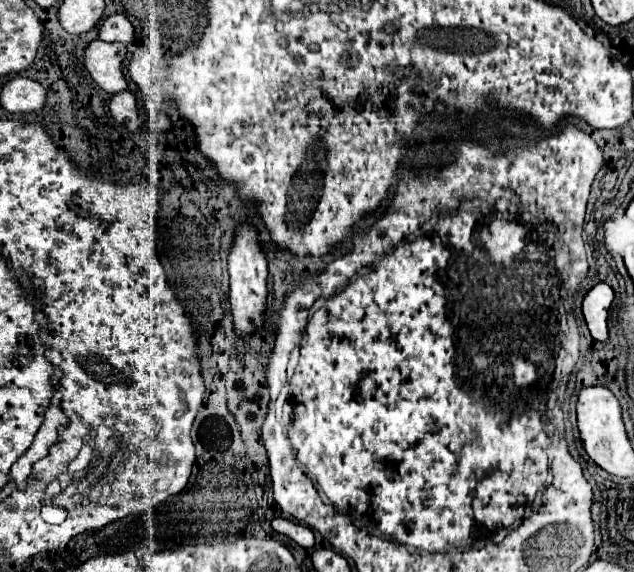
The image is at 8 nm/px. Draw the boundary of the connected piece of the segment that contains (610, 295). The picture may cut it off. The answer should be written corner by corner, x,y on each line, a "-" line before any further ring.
604,282
592,286
584,296
582,314
594,340
600,342
608,340
608,308
612,300
614,300
614,290

